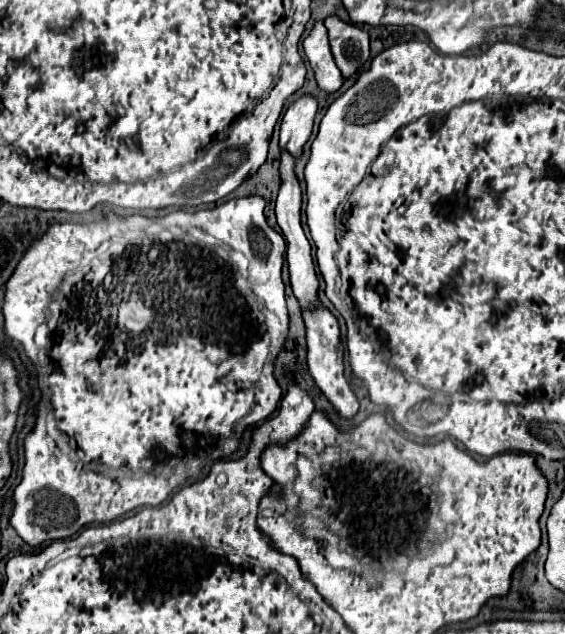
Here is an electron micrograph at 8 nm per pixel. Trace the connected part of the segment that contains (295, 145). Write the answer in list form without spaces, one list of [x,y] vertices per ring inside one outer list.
[[[311,94],[297,98],[285,110],[281,120],[281,142],[279,142],[283,150],[287,150],[293,156],[301,154],[303,144],[311,136],[315,112],[317,112],[317,98]]]

